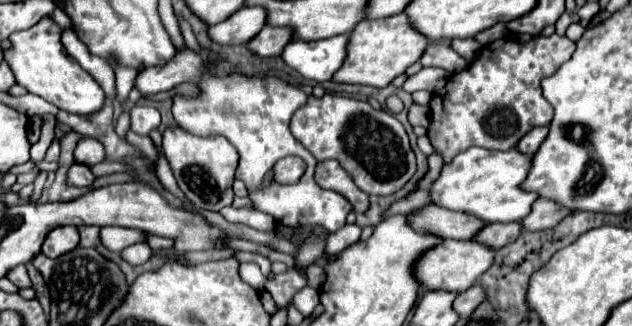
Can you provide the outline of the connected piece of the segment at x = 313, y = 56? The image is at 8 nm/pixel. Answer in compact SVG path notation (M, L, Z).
M347 34L315 40L313 44L305 44L303 40L291 40L285 46L281 58L289 68L299 72L303 78L325 82L331 80L331 76L343 64L345 44L347 44Z

